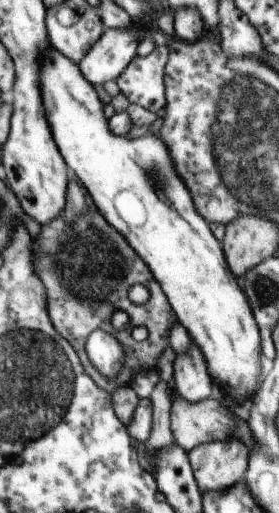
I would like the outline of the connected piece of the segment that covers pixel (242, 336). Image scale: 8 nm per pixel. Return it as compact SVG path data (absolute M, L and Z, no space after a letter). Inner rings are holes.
M51 46L44 52L44 58L41 60L39 84L48 125L52 127L52 137L56 140L58 150L62 154L71 174L75 174L80 184L85 187L85 190L91 196L93 204L97 204L96 210L101 210L101 214L105 214L105 218L109 218L109 222L113 222L113 226L117 226L117 230L121 230L121 234L125 234L125 238L129 238L129 242L133 242L133 250L137 250L137 254L141 254L141 258L145 258L145 266L149 266L149 270L153 270L153 278L157 278L157 282L161 282L161 290L165 290L165 294L169 294L168 303L174 315L177 316L176 320L183 325L191 342L195 343L197 348L203 353L208 375L212 378L212 382L217 385L219 392L223 395L229 395L234 400L236 406L241 406L245 400L251 401L257 388L259 374L261 374L262 369L259 368L259 366L262 366L262 364L259 364L259 362L262 362L261 348L259 348L261 346L261 342L259 342L259 330L255 326L255 320L251 316L251 310L249 310L249 304L247 304L243 292L239 290L233 274L227 270L227 264L223 260L223 252L221 252L219 242L209 232L207 222L195 212L193 202L189 198L189 192L185 190L183 182L177 178L179 175L176 173L167 147L156 135L149 134L149 132L134 140L127 140L125 136L118 137L114 135L108 129L108 119L104 115L103 104L97 98L92 84L81 74L78 64L69 60L69 57L66 57L63 53L53 49Z

